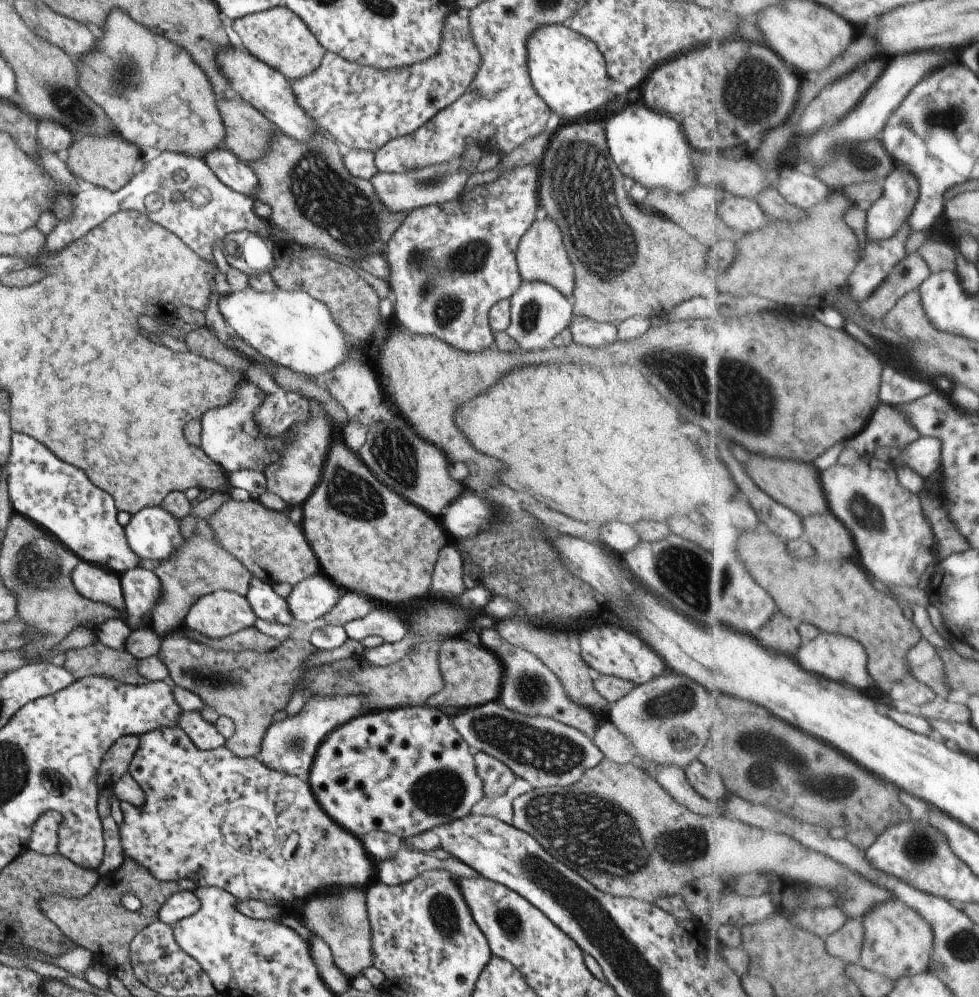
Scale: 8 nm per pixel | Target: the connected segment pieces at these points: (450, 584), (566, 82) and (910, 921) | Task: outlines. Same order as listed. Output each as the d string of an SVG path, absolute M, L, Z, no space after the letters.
M443 546L433 564L431 589L442 595L457 596L466 588L461 580L461 558L455 546Z
M545 24L529 34L525 40L525 54L527 54L527 68L533 90L541 96L547 108L563 120L583 120L589 112L597 112L613 100L612 84L605 68L605 59L599 49L578 32L573 32L567 24Z
M893 896L889 902L877 904L869 914L860 919L865 930L861 948L861 964L864 968L892 980L912 977L930 970L936 947L935 933L925 916L911 905Z

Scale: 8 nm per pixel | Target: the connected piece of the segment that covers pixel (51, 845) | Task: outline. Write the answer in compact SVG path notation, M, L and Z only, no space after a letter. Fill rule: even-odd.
M48 810L33 821L27 847L42 855L57 853L57 828L61 824L61 814Z

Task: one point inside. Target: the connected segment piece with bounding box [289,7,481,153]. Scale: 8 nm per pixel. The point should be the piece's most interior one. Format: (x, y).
(360, 107)

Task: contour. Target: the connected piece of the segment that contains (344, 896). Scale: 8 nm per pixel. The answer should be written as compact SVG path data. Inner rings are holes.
M325 888L324 891L319 891L316 895L305 899L300 918L301 924L309 932L327 944L333 964L341 970L343 976L352 980L357 975L361 975L365 968L371 966L373 952L371 952L371 930L367 920L364 889Z

